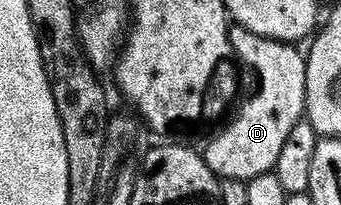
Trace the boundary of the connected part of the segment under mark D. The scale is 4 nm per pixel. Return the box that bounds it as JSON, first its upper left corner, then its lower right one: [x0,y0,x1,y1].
[202,26,305,181]

